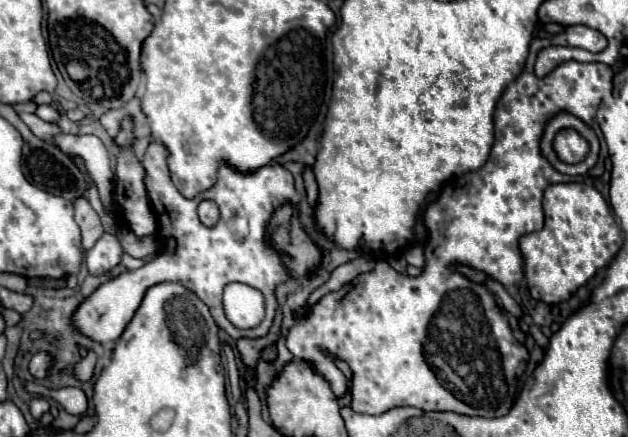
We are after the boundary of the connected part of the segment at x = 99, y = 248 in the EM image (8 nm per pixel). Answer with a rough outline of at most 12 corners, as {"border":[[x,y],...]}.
{"border":[[105,233],[85,255],[89,275],[121,261],[119,239]]}

